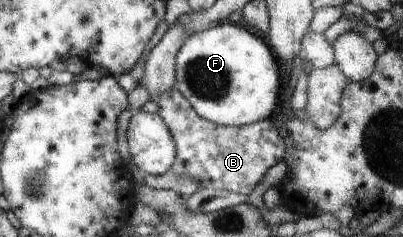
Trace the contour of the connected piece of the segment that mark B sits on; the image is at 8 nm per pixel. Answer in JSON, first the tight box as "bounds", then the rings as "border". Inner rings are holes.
{"bounds":[153,85,286,196],"border":[[[175,85],[153,101],[175,143],[176,157],[171,170],[178,175],[192,176],[201,187],[247,196],[262,181],[269,167],[285,159],[286,146],[278,118],[240,127],[218,125],[200,117]]]}

